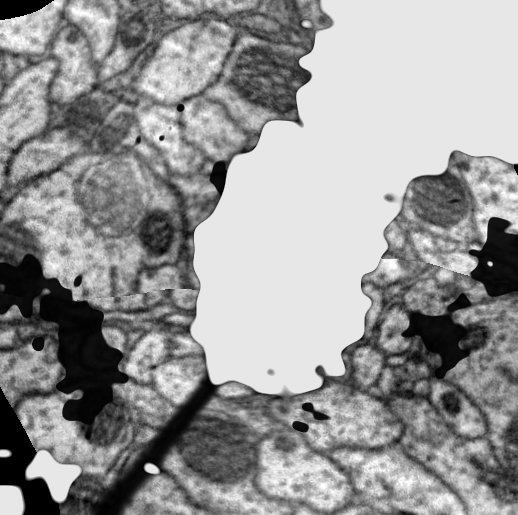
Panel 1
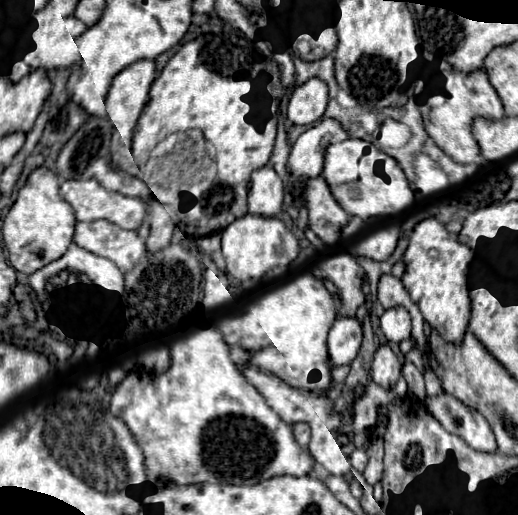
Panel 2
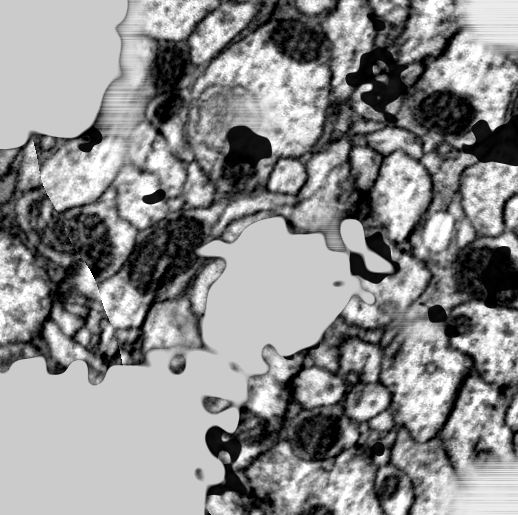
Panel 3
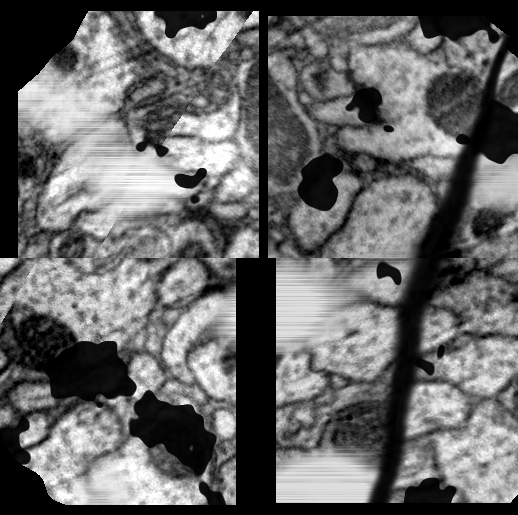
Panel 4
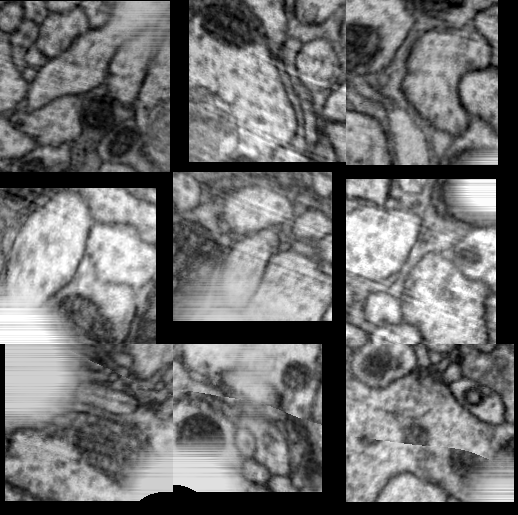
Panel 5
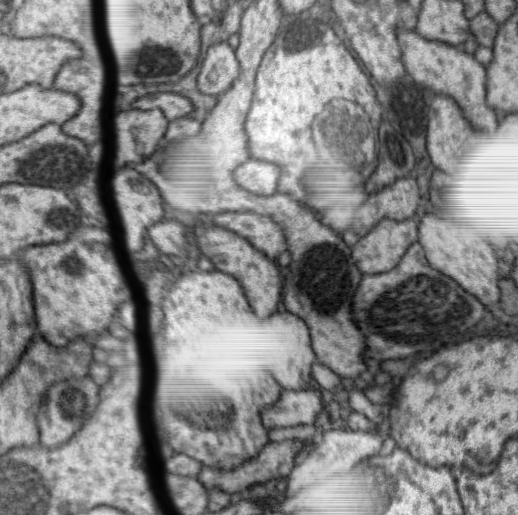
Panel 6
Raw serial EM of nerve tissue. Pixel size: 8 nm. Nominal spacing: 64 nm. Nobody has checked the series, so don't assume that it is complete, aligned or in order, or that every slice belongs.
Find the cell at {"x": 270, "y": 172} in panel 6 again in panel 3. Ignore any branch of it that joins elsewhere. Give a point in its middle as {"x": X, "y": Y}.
{"x": 288, "y": 176}

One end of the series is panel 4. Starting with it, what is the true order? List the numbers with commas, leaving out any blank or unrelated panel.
4, 2, 1, 5, 3, 6

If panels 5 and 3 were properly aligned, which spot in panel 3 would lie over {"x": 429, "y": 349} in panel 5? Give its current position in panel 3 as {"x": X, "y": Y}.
{"x": 368, "y": 428}

